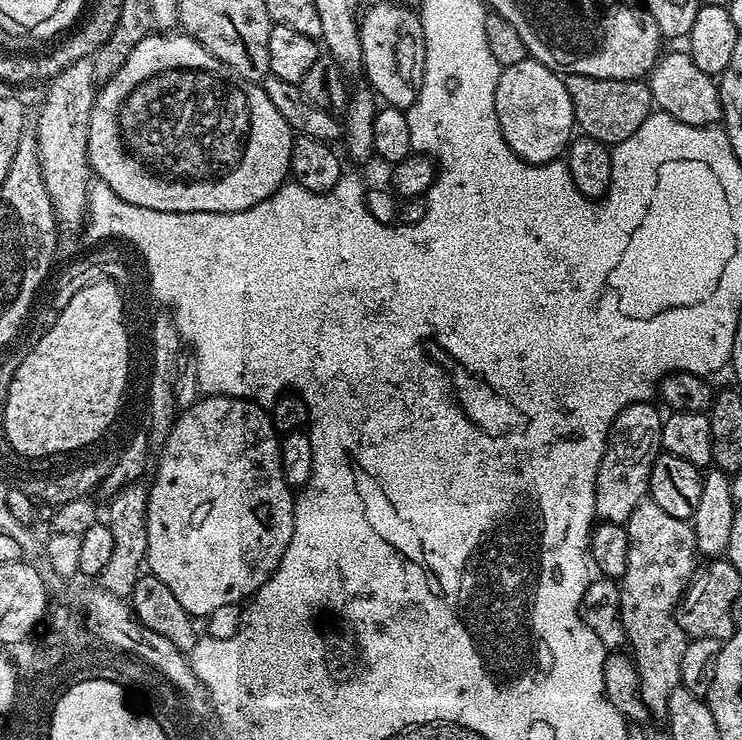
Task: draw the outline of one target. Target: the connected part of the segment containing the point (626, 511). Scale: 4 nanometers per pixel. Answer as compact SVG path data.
M648 402L626 406L610 426L606 450L596 475L597 521L627 525L630 514L634 514L637 506L648 496L650 470L662 451L660 431L664 425L661 409L652 406Z

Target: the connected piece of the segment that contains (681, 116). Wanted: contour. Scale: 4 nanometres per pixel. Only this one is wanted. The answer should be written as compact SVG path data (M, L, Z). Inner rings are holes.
M665 51L650 73L650 87L653 105L659 111L668 112L678 122L699 128L710 128L721 123L724 111L720 105L719 83L698 70L687 51Z

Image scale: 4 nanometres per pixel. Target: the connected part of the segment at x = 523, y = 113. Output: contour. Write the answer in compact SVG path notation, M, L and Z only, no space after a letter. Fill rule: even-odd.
M531 58L501 71L498 86L494 90L494 110L498 114L498 126L502 126L502 134L510 150L514 150L514 154L528 164L550 164L559 161L574 136L572 103L564 85L564 76Z

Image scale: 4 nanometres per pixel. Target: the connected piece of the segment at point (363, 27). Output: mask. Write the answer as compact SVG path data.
M376 4L366 12L359 17L363 75L368 75L367 83L387 107L406 110L418 98L424 77L424 31L420 17L400 4Z

